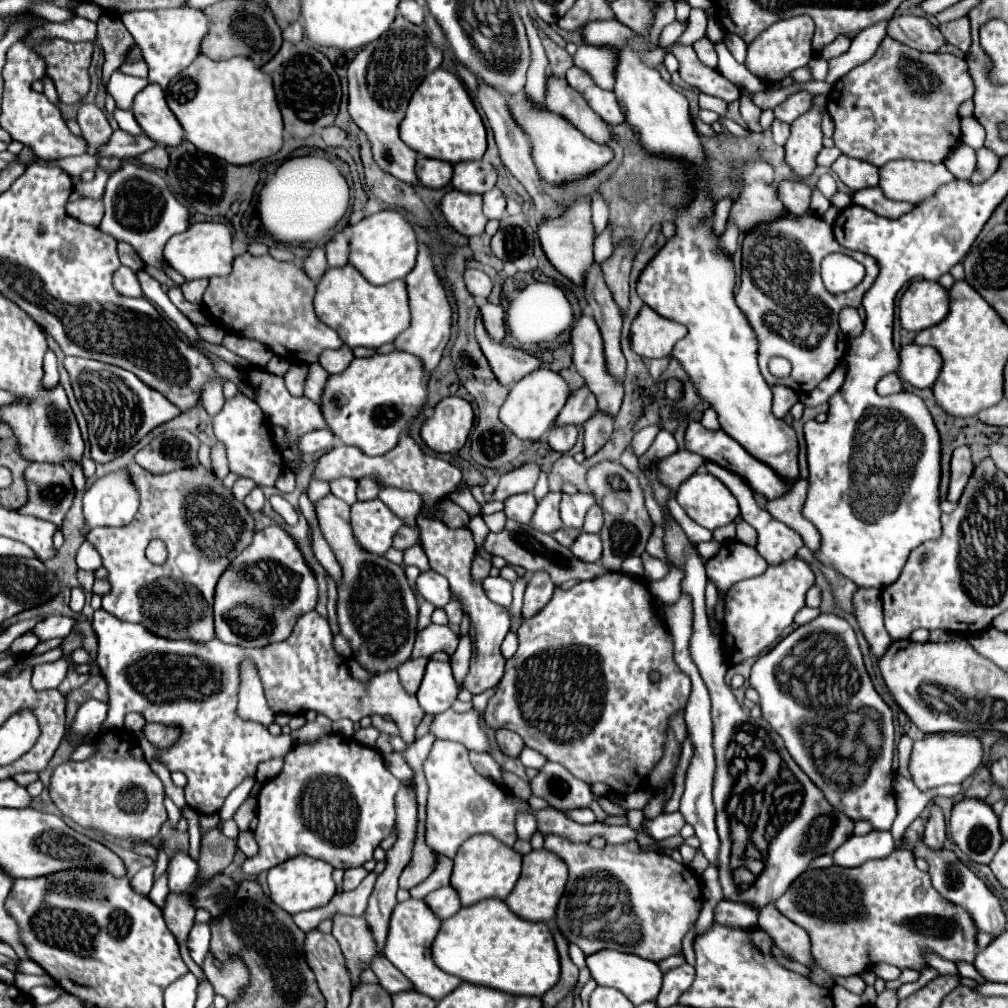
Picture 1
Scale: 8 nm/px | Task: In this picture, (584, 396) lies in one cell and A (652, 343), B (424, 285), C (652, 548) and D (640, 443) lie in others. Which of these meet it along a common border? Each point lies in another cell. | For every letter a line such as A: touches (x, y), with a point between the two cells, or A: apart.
A: apart
B: apart
C: apart
D: apart

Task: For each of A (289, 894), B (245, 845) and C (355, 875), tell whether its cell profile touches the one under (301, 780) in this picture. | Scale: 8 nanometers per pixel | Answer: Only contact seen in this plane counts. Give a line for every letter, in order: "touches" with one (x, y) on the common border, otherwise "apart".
A: touches (305, 855)
B: touches (255, 843)
C: touches (353, 867)

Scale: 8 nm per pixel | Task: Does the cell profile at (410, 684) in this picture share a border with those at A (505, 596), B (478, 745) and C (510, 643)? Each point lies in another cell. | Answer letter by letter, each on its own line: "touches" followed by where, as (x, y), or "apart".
A: apart
B: apart
C: apart

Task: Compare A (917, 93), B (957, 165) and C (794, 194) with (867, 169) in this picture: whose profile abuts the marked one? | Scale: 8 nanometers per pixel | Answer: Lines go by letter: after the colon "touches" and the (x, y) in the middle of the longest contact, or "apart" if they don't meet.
A: touches (860, 159)
B: apart
C: apart

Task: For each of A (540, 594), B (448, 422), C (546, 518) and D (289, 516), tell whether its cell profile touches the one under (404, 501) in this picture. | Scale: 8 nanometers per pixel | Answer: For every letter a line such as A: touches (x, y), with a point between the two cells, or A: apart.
A: apart
B: apart
C: apart
D: apart

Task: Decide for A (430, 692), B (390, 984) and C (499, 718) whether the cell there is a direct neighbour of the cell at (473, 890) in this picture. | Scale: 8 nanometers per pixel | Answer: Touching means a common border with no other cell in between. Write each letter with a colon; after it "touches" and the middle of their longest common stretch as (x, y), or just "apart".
A: apart
B: apart
C: apart

